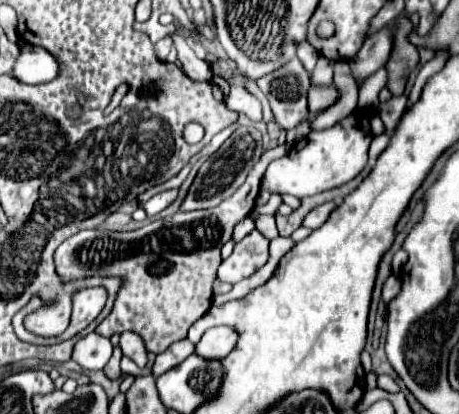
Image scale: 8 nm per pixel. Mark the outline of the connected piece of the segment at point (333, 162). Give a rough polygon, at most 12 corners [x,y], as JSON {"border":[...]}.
{"border":[[356,108],[270,162],[262,188],[296,198],[356,178],[372,112]]}

